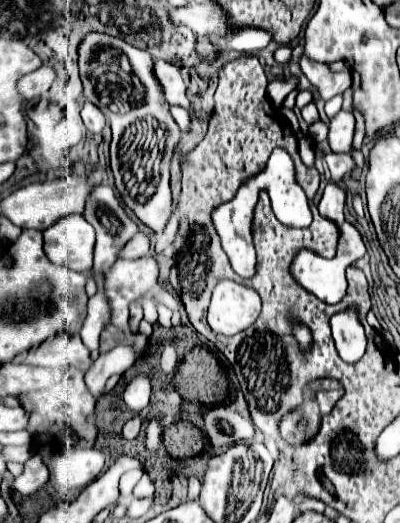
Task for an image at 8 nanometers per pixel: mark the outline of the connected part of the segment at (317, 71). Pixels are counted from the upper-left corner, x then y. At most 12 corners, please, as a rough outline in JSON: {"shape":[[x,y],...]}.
{"shape":[[301,57],[303,75],[328,101],[351,85],[351,73]]}

